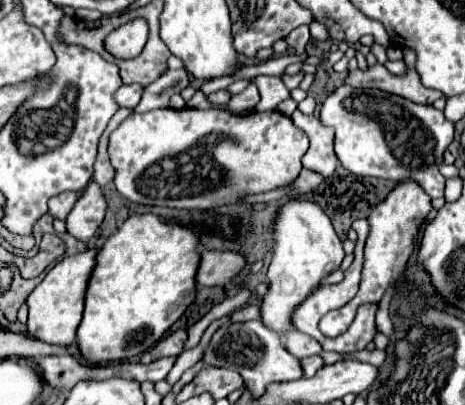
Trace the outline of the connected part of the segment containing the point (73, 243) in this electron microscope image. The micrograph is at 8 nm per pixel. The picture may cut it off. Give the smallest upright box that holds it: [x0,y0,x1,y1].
[61,233,87,256]

